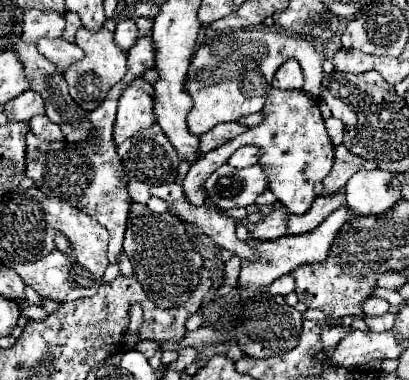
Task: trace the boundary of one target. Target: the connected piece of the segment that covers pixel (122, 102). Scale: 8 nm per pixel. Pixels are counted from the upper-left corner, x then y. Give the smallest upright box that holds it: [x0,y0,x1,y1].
[114,79,156,145]

